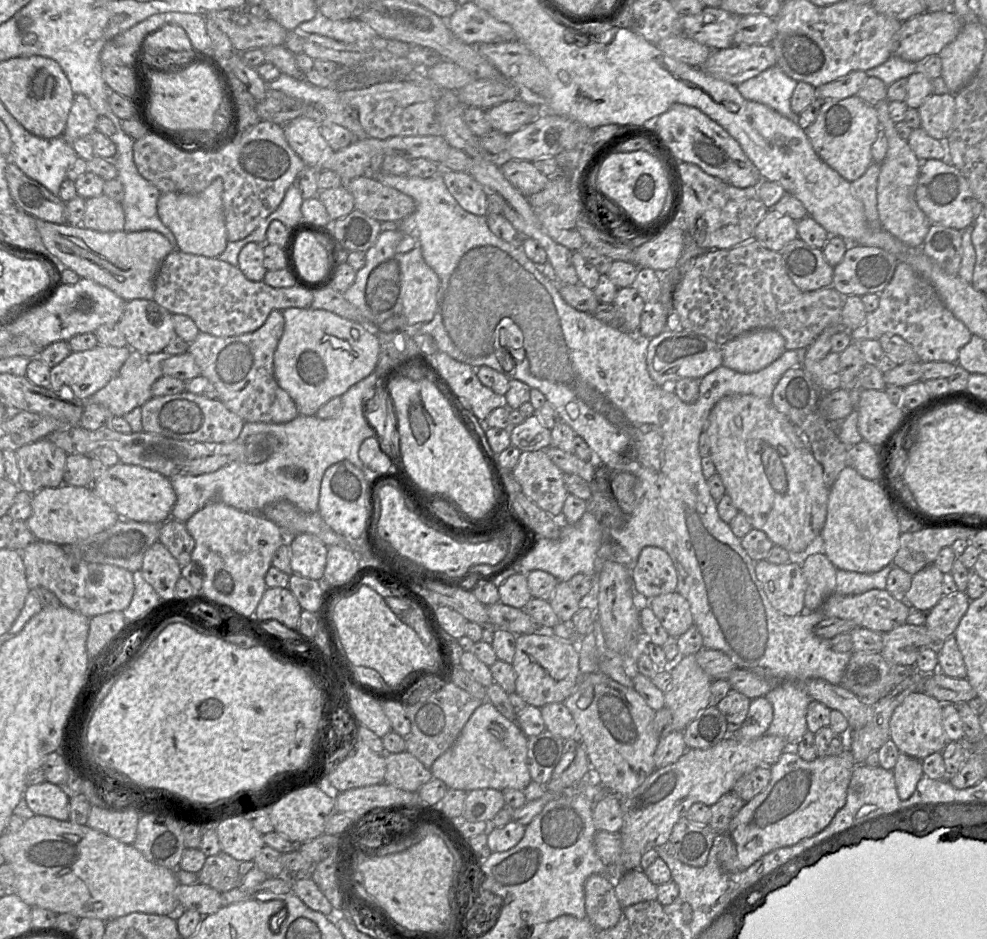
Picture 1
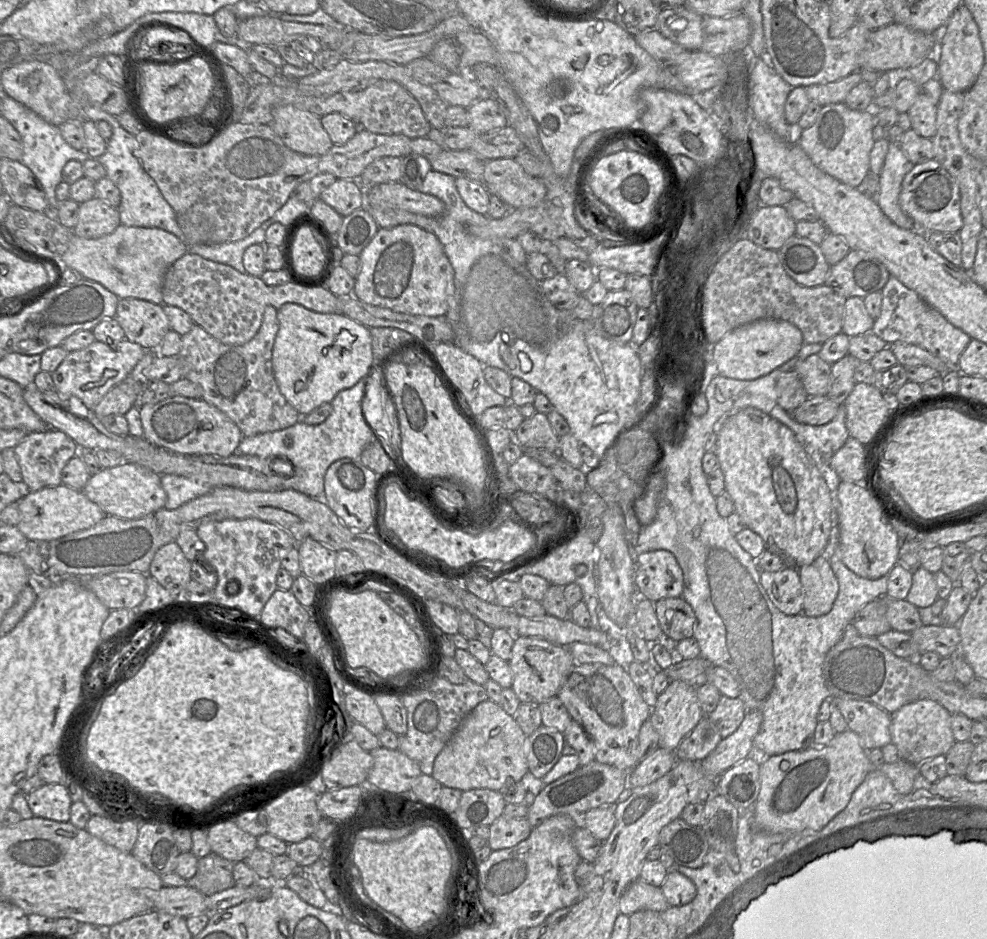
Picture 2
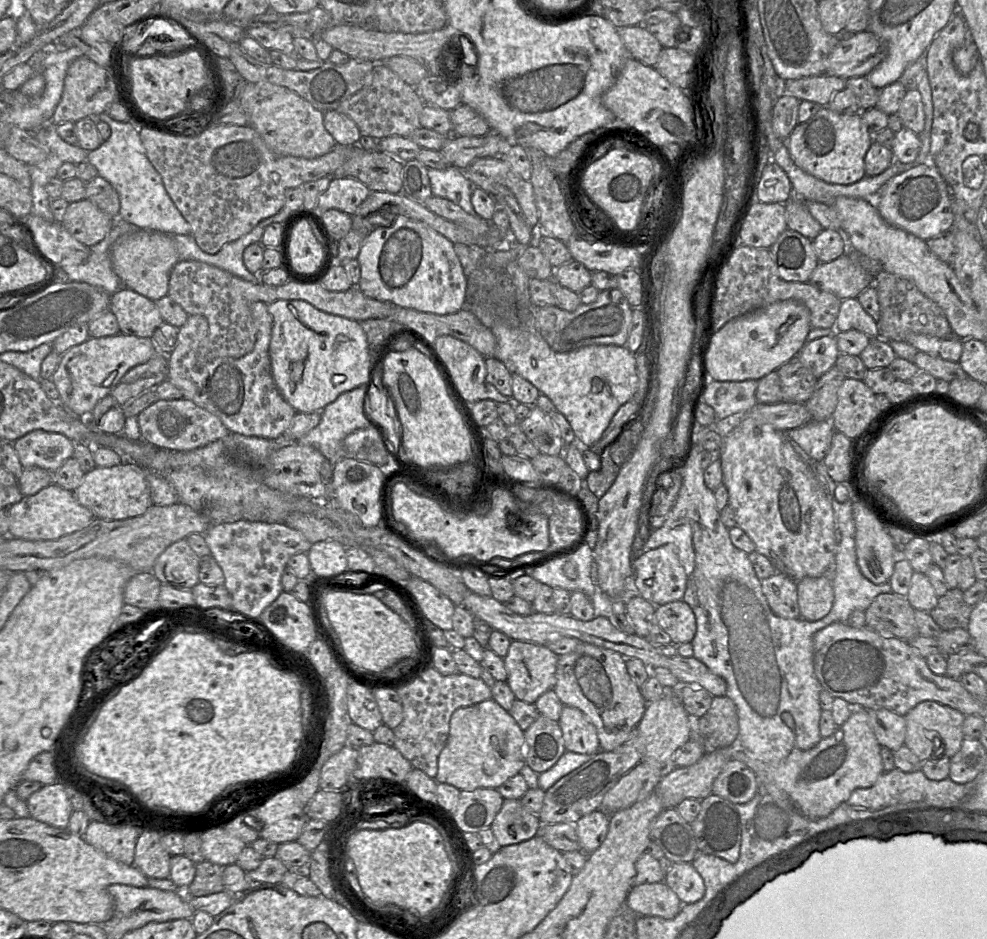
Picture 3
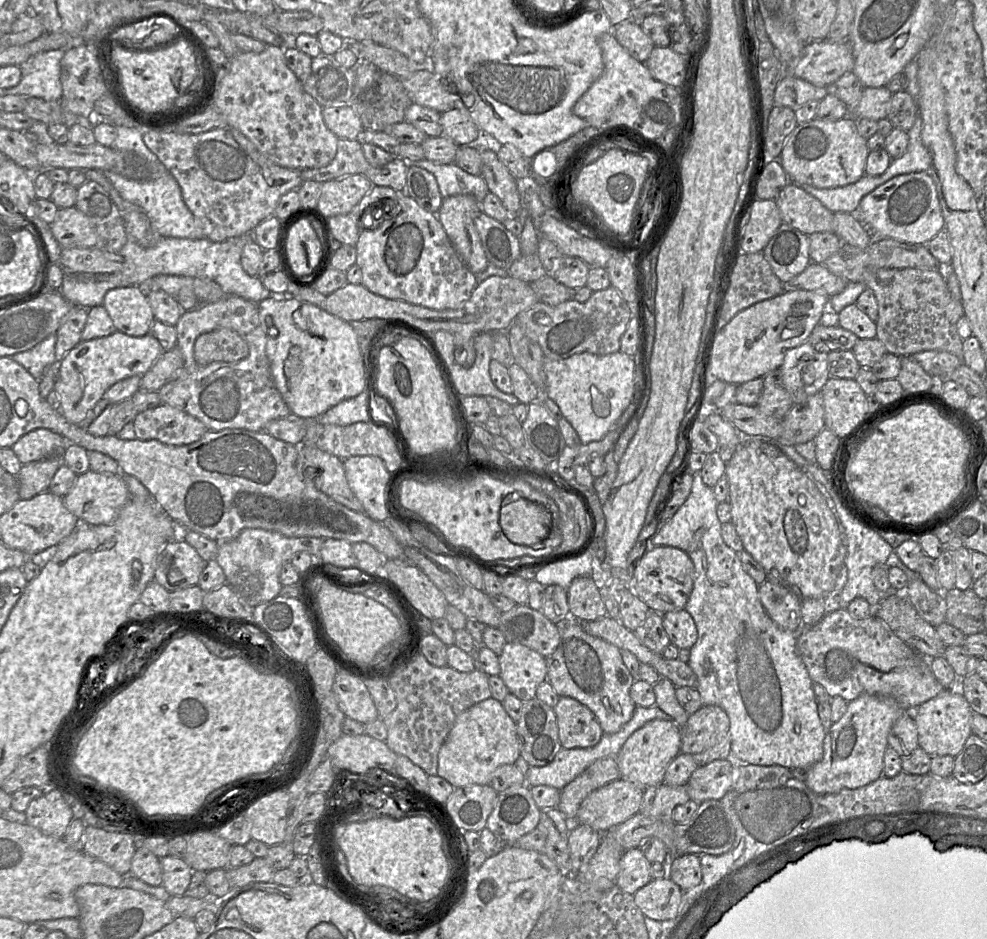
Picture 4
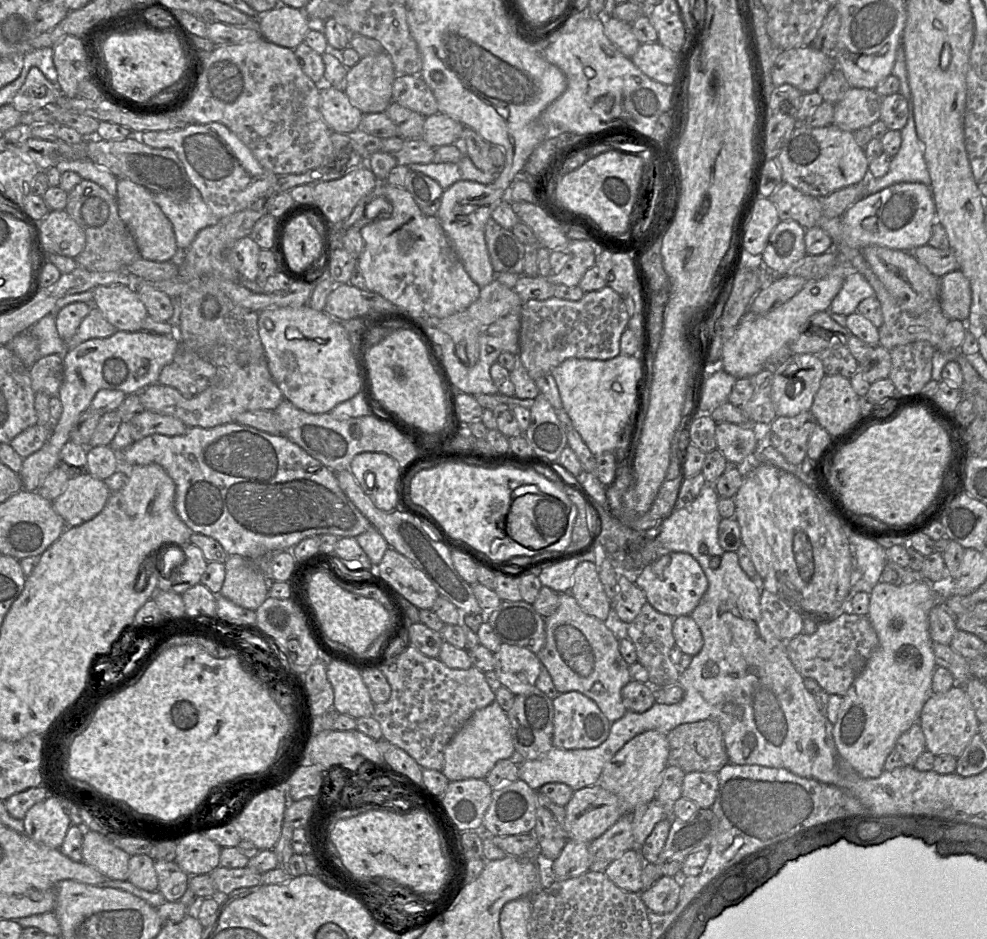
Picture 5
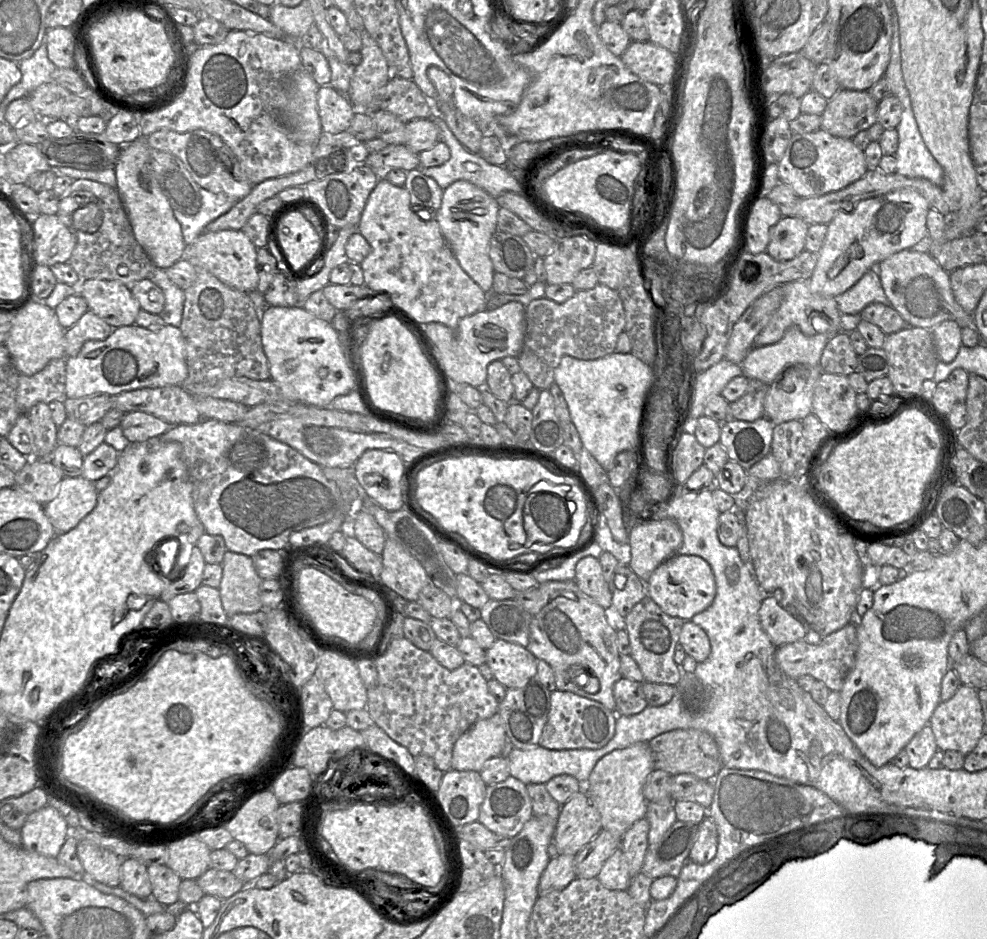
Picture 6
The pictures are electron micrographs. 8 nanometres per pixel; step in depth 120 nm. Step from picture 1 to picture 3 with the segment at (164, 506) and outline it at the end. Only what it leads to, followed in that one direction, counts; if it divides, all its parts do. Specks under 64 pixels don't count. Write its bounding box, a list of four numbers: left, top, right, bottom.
[73,462,153,520]

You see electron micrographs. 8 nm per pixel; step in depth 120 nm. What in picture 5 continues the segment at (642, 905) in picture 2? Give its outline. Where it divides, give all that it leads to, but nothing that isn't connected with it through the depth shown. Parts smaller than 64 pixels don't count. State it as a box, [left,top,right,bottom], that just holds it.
[640,875,681,914]

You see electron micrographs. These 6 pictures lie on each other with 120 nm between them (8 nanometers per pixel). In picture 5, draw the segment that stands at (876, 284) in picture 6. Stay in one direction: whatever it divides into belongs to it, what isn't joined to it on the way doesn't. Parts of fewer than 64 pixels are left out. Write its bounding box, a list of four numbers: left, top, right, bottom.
[829,271,875,316]

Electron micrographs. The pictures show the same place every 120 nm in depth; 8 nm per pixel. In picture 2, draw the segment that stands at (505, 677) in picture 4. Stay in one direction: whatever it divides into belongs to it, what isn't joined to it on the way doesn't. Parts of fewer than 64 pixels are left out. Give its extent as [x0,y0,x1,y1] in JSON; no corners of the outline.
[508,635,575,704]

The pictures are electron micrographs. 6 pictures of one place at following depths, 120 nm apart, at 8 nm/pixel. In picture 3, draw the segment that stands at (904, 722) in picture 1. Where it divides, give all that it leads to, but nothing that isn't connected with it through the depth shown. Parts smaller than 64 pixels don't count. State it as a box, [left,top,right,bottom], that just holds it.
[904,701,965,762]

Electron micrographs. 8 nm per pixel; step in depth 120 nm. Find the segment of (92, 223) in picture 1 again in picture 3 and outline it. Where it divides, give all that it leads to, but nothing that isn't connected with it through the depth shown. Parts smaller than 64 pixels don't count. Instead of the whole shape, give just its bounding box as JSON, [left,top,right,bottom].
[61,199,114,248]

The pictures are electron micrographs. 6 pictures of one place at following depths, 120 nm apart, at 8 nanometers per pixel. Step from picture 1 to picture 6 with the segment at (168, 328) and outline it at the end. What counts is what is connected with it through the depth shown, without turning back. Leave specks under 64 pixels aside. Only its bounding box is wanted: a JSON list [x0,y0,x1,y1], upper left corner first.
[78,279,141,329]

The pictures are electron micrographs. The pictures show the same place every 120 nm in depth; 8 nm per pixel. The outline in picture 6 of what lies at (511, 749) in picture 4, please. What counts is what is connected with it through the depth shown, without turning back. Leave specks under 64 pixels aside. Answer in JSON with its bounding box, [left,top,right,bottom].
[451,712,505,772]

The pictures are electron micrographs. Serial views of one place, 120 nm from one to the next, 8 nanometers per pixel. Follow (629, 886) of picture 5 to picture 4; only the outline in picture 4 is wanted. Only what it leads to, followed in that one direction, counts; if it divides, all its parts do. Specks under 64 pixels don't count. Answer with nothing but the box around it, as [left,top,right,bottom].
[616,847,651,895]

